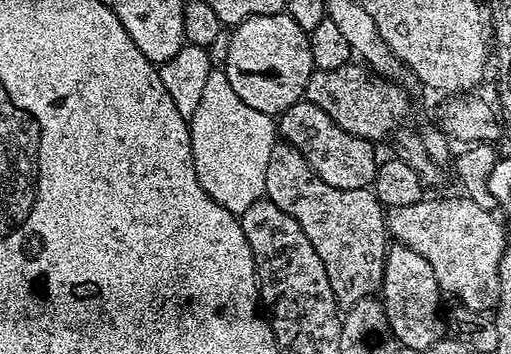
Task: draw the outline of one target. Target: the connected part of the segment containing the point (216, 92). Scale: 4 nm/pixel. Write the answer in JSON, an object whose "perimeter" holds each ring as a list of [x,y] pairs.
{"perimeter":[[[213,69],[204,84],[200,102],[193,117],[188,122],[190,129],[190,147],[193,149],[194,172],[201,187],[219,205],[235,214],[242,214],[253,202],[264,198],[265,170],[269,163],[269,153],[277,139],[276,120],[260,110],[252,109],[241,100],[229,84],[226,70]]]}

